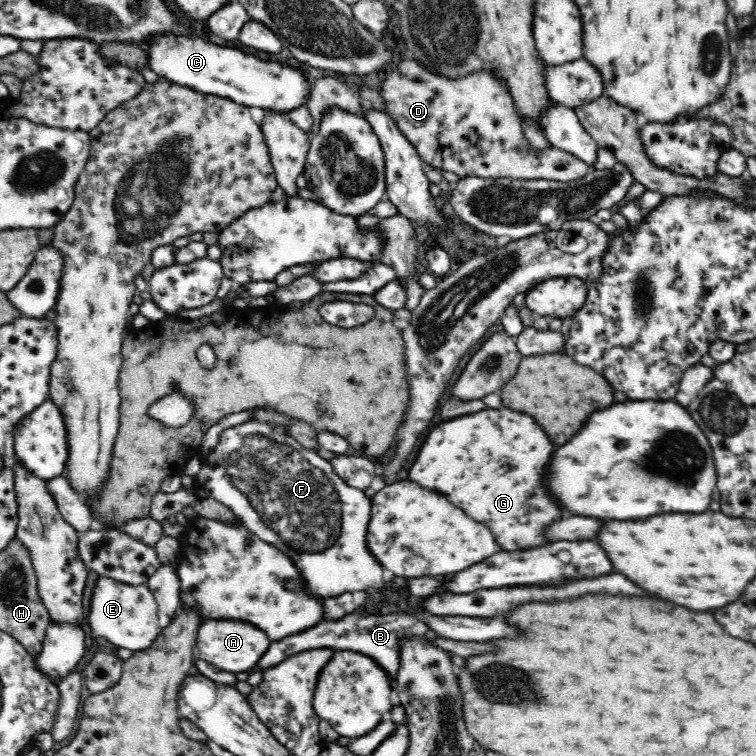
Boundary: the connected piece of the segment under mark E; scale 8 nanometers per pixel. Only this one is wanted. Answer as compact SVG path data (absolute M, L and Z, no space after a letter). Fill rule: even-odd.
M99 577L93 588L88 626L96 634L110 640L117 650L146 651L154 645L158 634L162 632L158 623L158 607L153 592L146 584L131 585L117 580Z

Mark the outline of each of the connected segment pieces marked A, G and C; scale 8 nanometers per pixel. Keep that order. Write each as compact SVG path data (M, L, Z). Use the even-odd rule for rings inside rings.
M210 620L200 626L198 640L196 640L196 648L202 660L214 664L214 667L222 671L234 674L246 673L250 668L254 668L256 662L266 652L268 644L270 640L262 630L254 628L252 624L238 622L238 620Z
M488 408L476 414L458 416L450 422L442 422L434 430L430 430L430 434L418 450L414 464L408 470L408 476L422 488L444 494L454 506L462 508L470 518L484 522L492 530L502 550L533 549L548 544L543 536L544 527L562 518L562 510L558 508L558 504L554 504L554 500L546 496L546 480L538 478L538 472L542 472L542 466L546 462L546 456L552 456L552 452L552 442L548 440L546 432L534 422L532 416L514 412L510 408ZM508 468L514 468L514 472L518 472L520 476L498 476L498 472L506 472Z
M168 33L152 37L146 51L150 70L162 80L193 88L204 94L227 98L247 107L258 106L288 113L307 104L310 98L312 88L295 66L288 66L280 61L264 61L236 48L226 48L226 44L210 44L200 37L190 40L185 35Z

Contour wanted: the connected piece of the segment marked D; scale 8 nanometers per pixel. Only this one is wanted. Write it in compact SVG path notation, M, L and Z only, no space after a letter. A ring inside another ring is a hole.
M406 57L381 83L381 96L386 104L385 112L393 118L398 130L414 145L421 160L435 169L446 170L460 179L479 177L482 179L552 180L574 182L592 172L590 165L572 154L555 148L535 150L529 148L522 131L521 118L505 84L493 72L478 70L462 78L440 76L430 72L416 59Z

